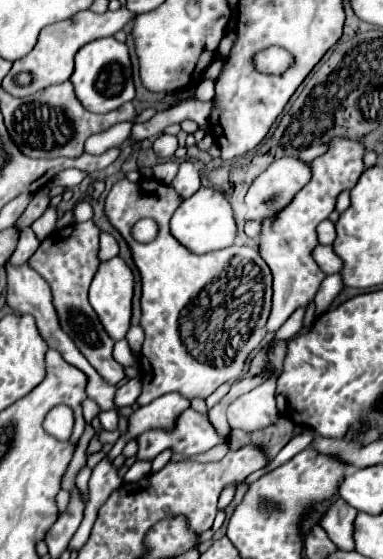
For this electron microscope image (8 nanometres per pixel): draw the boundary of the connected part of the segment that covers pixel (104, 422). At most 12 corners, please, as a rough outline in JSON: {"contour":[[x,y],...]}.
{"contour":[[101,412],[103,430],[117,430],[117,412]]}

